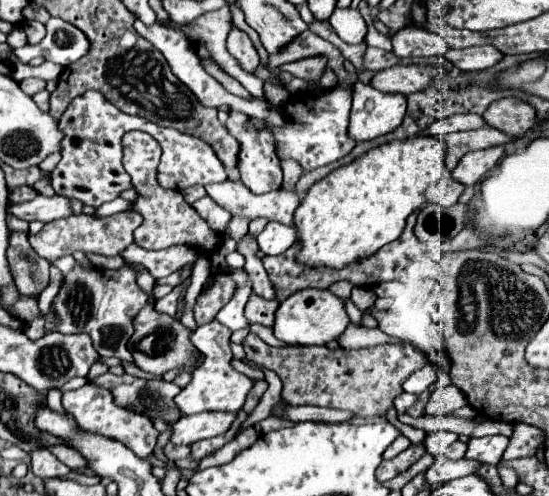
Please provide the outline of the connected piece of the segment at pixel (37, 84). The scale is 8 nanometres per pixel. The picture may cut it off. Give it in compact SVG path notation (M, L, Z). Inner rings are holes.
M26 78L26 80L20 82L20 88L22 88L28 96L34 96L36 92L40 92L40 90L46 88L46 82L40 80L40 78Z

